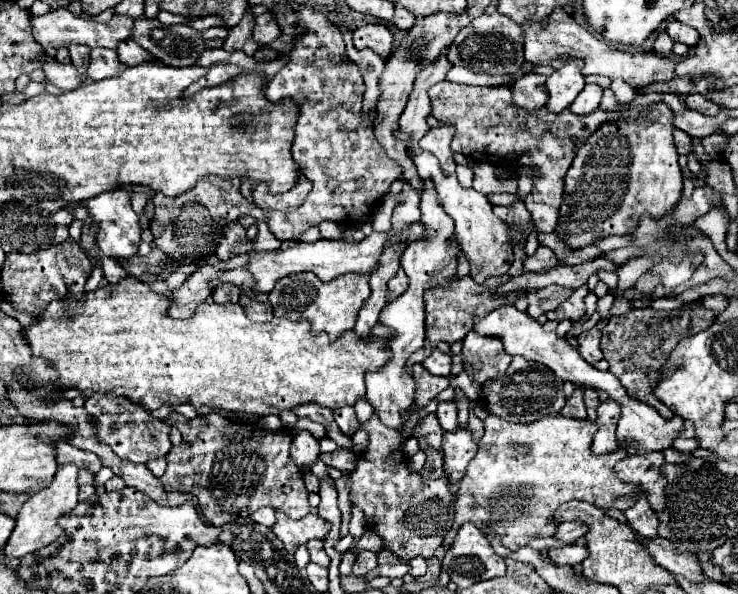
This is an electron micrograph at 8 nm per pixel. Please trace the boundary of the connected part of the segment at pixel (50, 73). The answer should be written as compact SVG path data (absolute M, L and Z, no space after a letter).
M47 58L43 64L43 70L47 74L47 80L61 90L75 90L87 80L87 74L81 74L77 68L73 68L71 62L63 64L63 62L57 62L55 58Z

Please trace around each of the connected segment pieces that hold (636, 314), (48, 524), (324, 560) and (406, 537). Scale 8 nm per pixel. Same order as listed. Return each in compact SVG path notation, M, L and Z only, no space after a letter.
M633 308L623 316L611 316L609 322L605 324L603 338L601 338L601 350L605 360L609 362L609 372L613 372L621 384L625 384L629 396L637 398L639 402L647 402L651 404L657 412L661 412L665 418L673 418L673 412L669 408L665 408L665 404L661 404L653 394L651 388L657 382L657 372L659 368L665 364L669 352L677 346L677 342L685 336L693 336L705 328L709 328L717 316L717 312L705 310L705 308L697 308L697 310L685 310L681 314L685 316L675 316L671 318L671 324L663 324L663 322L655 322L651 320L651 314L671 314L665 310L653 310L653 308Z
M63 464L59 466L59 470L55 472L51 484L43 490L39 490L37 494L33 494L19 510L17 518L15 518L15 530L5 546L5 556L11 558L23 558L29 552L35 552L51 542L55 542L61 536L61 528L57 526L57 518L71 512L77 506L77 490L79 490L79 482L77 482L77 472L79 468L75 464Z
M311 540L311 542L307 544L307 550L309 550L309 556L311 556L313 562L317 562L317 564L321 564L321 566L327 566L327 564L329 564L329 556L325 554L321 540Z
M377 412L361 428L369 434L369 446L351 472L351 504L363 510L367 528L381 536L383 548L401 560L437 556L455 514L449 482L425 482L419 472L411 472L403 454L405 438L401 430L385 426Z

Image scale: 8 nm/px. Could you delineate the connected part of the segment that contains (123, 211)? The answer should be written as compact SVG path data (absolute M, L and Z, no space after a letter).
M113 190L113 192L103 192L101 196L89 198L85 202L91 220L99 222L101 232L97 234L97 246L99 250L115 260L127 260L137 254L137 248L141 244L141 226L139 226L139 214L131 208L129 194L125 190Z

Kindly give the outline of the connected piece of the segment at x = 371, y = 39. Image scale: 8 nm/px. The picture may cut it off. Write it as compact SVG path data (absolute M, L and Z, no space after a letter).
M367 24L353 30L353 44L357 50L371 48L381 58L389 58L391 48L393 48L393 36L383 24Z

